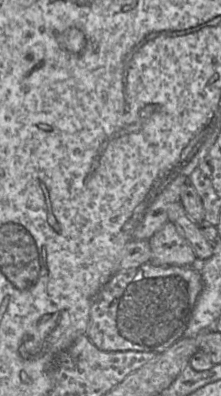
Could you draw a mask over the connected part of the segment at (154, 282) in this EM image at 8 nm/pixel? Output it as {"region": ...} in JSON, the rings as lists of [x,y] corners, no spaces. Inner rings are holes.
{"region":[[[151,262],[116,273],[90,308],[86,335],[101,351],[161,353],[183,337],[203,288],[196,266],[158,266]]]}

